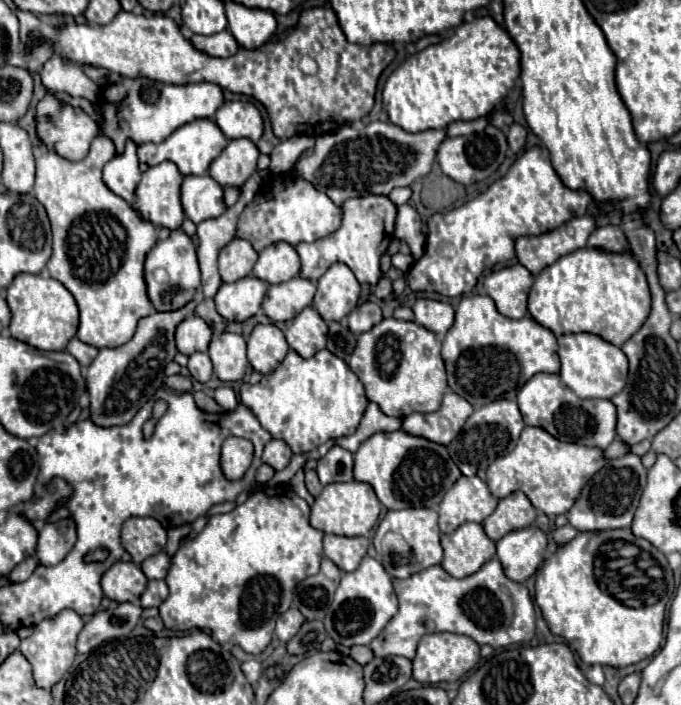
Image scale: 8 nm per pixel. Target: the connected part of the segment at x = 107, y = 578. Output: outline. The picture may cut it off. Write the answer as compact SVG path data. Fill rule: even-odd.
M118 561L102 575L100 585L108 599L118 601L118 603L130 601L130 603L138 605L140 595L148 585L148 579L138 565Z

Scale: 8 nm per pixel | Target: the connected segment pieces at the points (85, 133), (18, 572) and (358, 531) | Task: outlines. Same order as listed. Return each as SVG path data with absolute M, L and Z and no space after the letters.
M46 91L46 95L36 105L36 135L40 143L44 143L50 151L56 151L68 161L82 161L88 155L90 143L98 133L100 127L88 113L84 113L80 107L72 107L56 99L54 91Z
M28 557L24 563L20 563L12 573L8 573L8 579L12 581L12 583L20 583L20 581L26 581L30 575L32 575L32 571L38 567L38 561L36 561L36 557Z
M360 481L330 483L324 487L324 491L316 497L312 505L310 525L322 533L356 537L356 535L366 535L376 525L378 515L380 515L380 501L368 483L360 483Z

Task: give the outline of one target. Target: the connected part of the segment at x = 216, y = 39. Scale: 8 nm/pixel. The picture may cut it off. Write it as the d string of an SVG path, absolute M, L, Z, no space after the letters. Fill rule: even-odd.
M220 31L216 35L208 35L208 37L206 35L192 35L190 43L198 51L212 55L212 57L230 57L238 51L238 43L228 31Z

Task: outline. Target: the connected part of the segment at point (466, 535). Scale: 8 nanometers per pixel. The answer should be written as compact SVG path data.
M464 523L454 533L442 535L442 567L452 577L468 577L496 555L496 543L484 533L480 523Z

